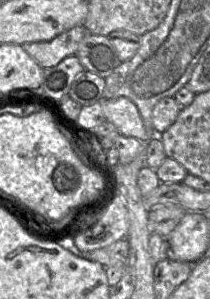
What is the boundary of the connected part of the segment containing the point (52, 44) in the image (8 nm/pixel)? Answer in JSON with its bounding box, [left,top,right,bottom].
[20,25,87,69]

